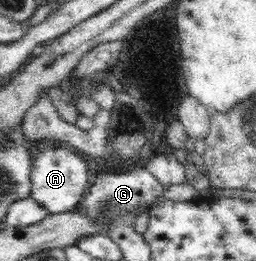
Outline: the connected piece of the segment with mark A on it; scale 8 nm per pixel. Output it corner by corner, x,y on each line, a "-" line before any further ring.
64,143
58,147
46,147
34,156
30,197
50,214
75,211
81,196
88,191
88,170
86,160
73,147

